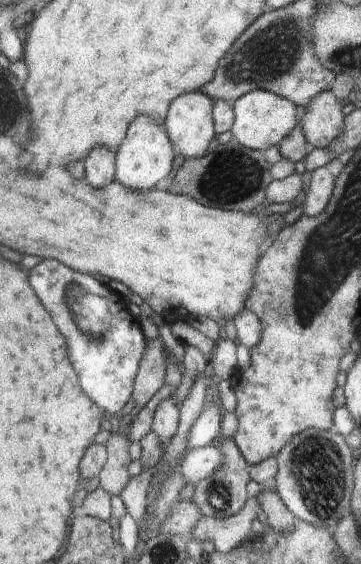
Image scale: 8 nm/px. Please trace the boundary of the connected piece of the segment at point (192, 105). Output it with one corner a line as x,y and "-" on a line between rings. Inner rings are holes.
200,90
178,95
168,108
165,123
168,139
174,145
173,151
184,159
202,157
215,144
216,133
212,115
212,98

